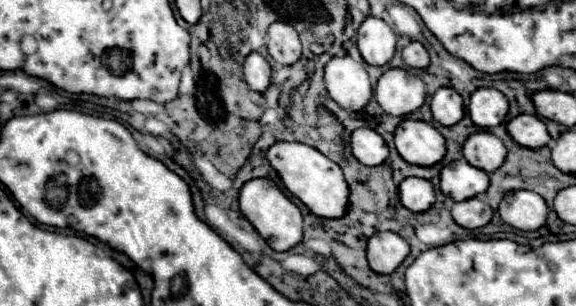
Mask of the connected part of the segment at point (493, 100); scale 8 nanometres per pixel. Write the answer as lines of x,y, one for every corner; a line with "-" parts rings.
478,88
468,106
470,118
480,128
494,128
504,122
508,114
508,100
496,88

